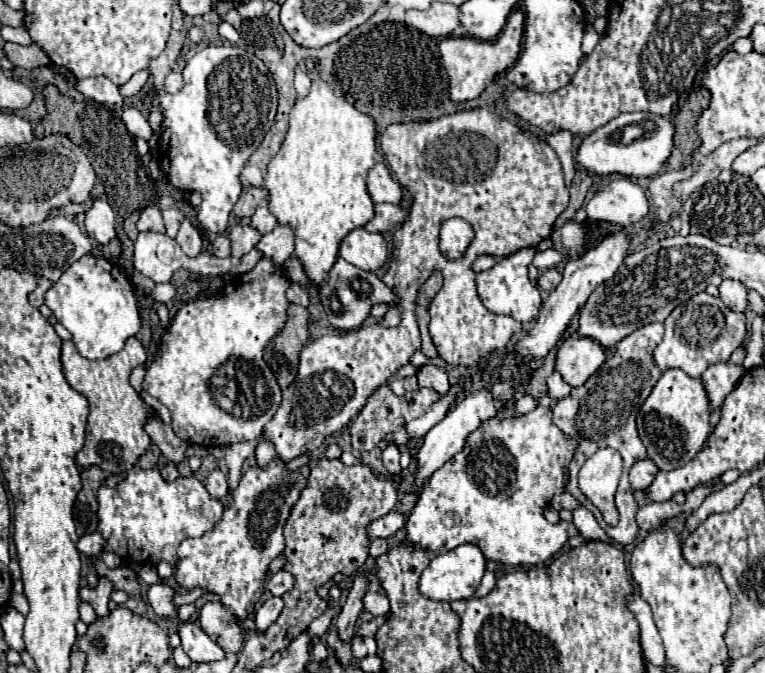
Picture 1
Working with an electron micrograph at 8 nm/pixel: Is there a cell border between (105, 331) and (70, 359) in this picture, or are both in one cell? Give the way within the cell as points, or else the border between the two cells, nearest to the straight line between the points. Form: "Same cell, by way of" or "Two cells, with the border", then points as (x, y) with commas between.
Two cells, with the border (72, 340), (77, 351), (85, 359), (101, 360), (121, 351), (125, 341), (129, 337), (135, 336)

